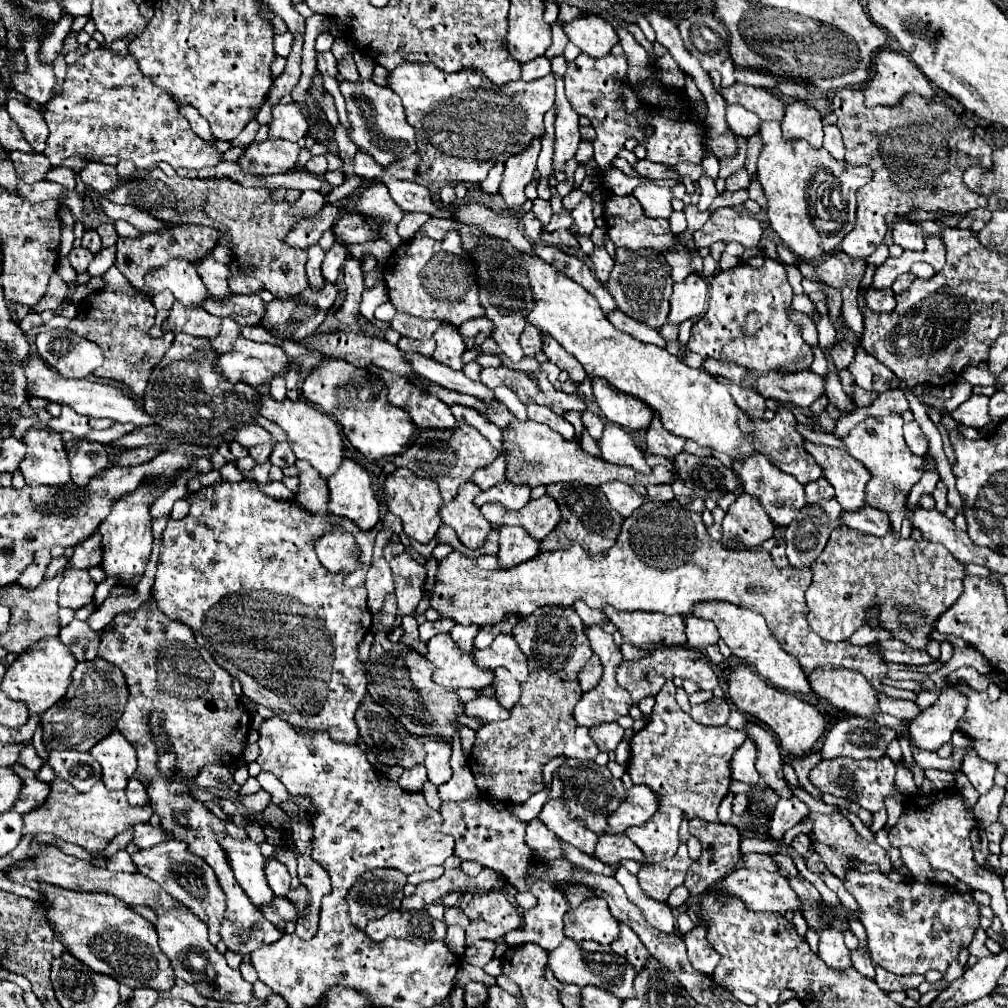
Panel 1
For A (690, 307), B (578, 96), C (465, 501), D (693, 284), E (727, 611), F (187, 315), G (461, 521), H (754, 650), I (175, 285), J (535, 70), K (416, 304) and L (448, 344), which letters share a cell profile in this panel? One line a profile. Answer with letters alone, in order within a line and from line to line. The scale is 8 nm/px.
A D
B
C G
E H
F
I
J
K
L

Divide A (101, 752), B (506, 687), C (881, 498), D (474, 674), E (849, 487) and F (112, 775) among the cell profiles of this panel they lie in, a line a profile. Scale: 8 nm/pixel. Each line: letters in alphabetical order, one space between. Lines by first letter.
A F
B
C
D
E

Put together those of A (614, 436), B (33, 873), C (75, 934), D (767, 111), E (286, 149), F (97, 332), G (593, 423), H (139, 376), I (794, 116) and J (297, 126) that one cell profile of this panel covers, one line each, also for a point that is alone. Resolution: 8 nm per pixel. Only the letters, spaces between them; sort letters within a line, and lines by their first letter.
A
B
C
D
E
F H
G
I
J

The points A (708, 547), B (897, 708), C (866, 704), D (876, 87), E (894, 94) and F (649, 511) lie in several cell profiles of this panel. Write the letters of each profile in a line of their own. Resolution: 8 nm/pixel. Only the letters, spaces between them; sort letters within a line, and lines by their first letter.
A F
B
C
D E

